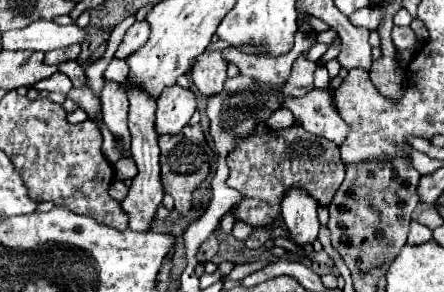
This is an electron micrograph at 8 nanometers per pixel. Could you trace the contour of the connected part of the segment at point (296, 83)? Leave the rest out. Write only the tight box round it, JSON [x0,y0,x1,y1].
[286,56,318,96]

